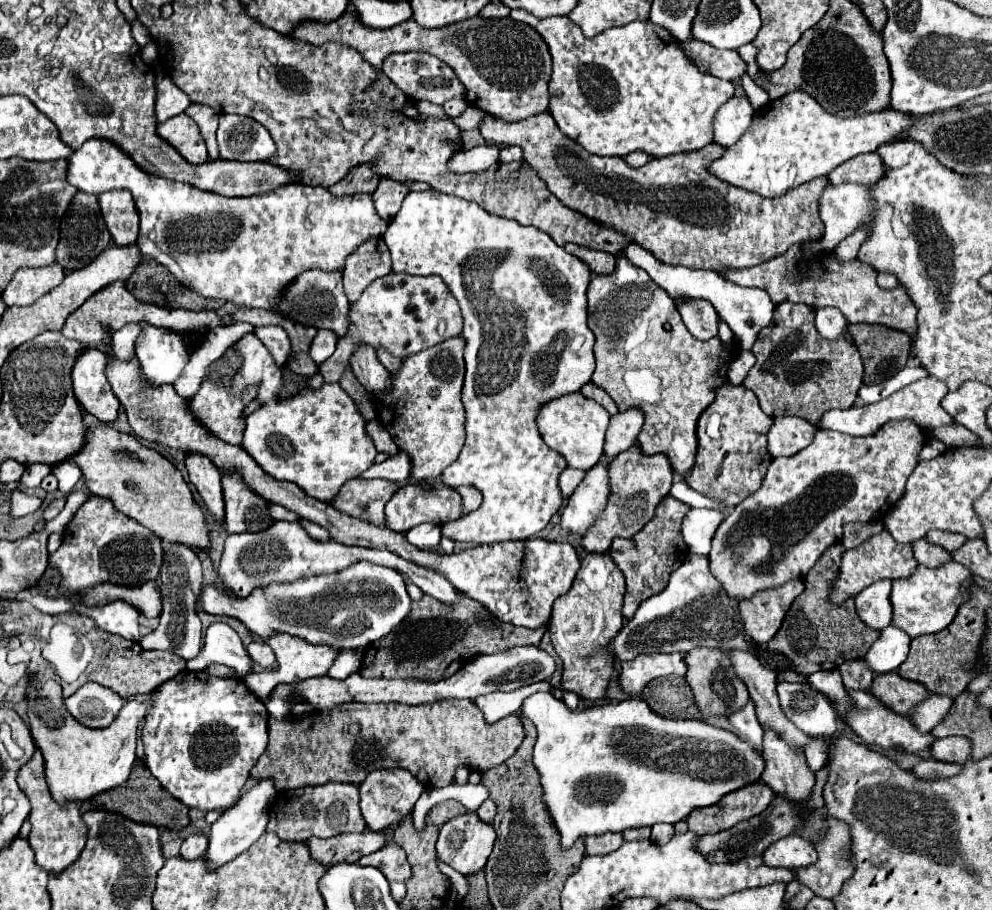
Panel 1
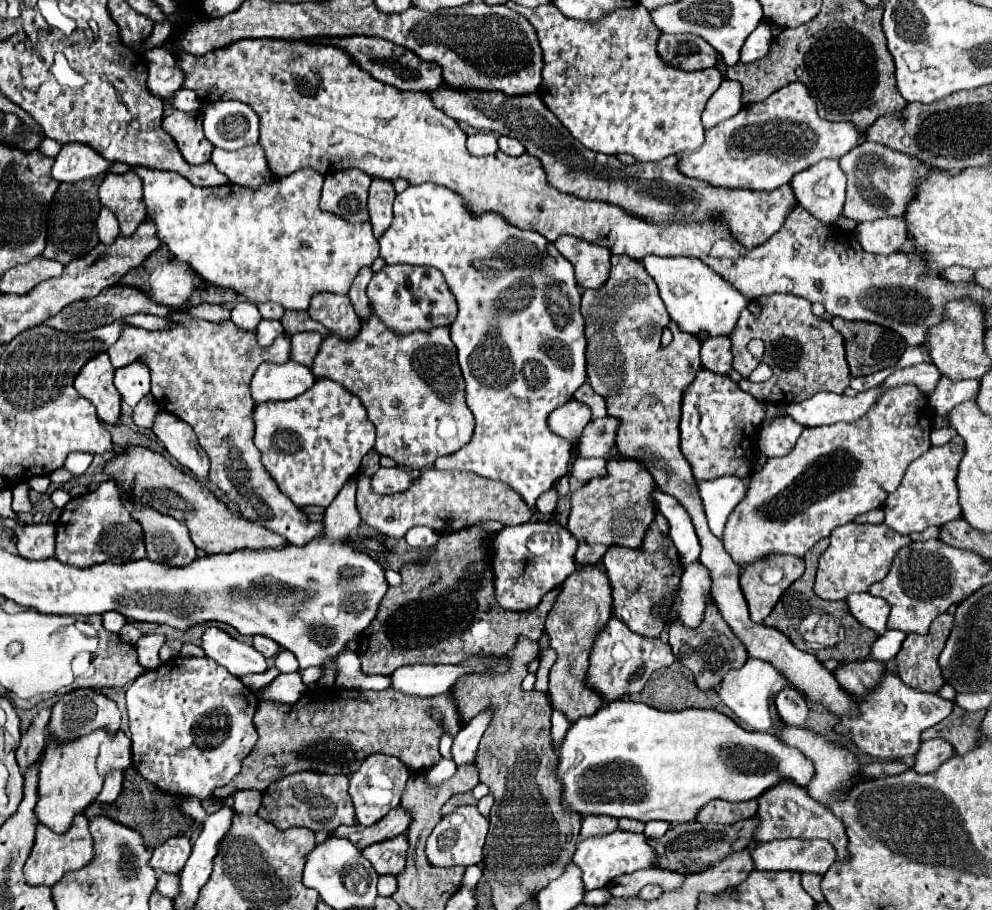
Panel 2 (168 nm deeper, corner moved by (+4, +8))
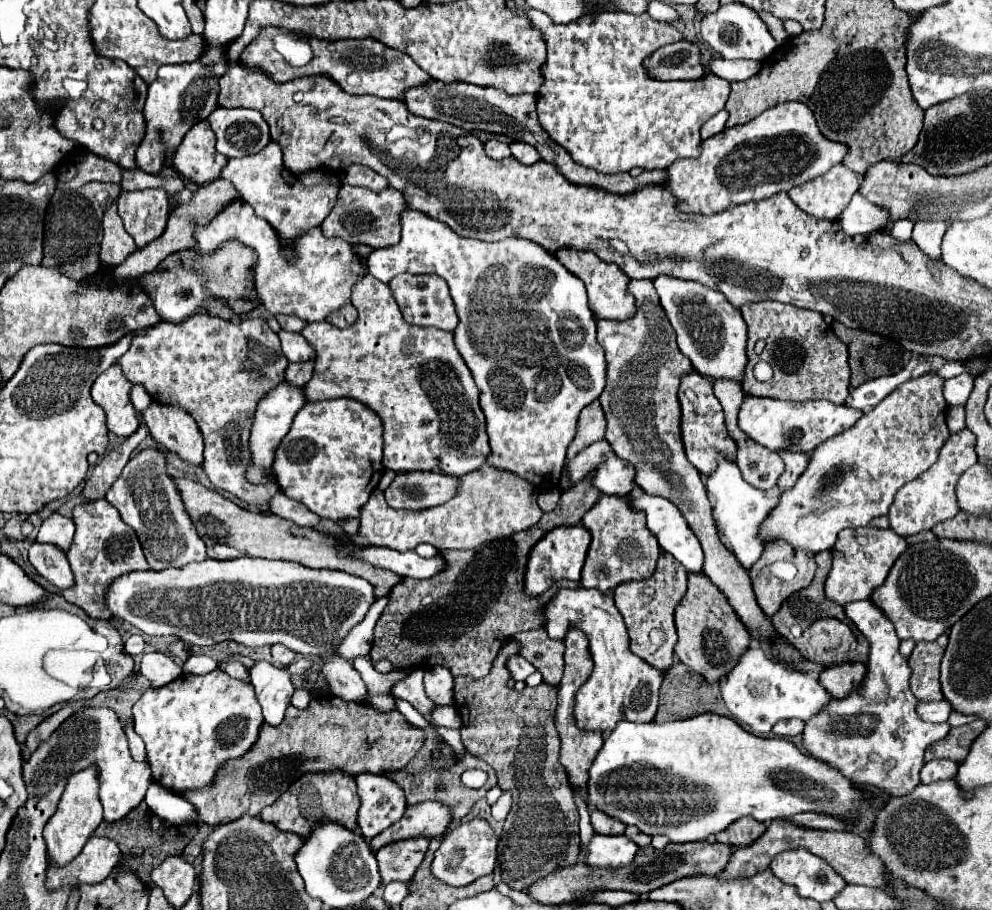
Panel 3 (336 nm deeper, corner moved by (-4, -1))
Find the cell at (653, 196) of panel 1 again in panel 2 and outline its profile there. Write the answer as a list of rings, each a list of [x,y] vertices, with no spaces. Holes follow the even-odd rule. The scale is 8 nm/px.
[[[440,85],[440,89],[434,89],[434,93],[428,93],[434,107],[444,109],[448,113],[448,117],[456,119],[456,121],[464,121],[480,131],[492,131],[496,135],[506,135],[506,137],[516,137],[524,147],[526,153],[536,155],[548,175],[548,183],[552,187],[556,187],[562,193],[570,193],[576,195],[580,199],[592,199],[592,201],[608,201],[614,203],[634,215],[640,215],[648,221],[666,221],[666,219],[682,219],[682,221],[700,221],[702,217],[714,217],[714,215],[724,215],[730,231],[734,233],[734,237],[748,249],[764,243],[766,239],[770,239],[780,227],[782,221],[786,219],[786,215],[794,209],[796,199],[794,193],[790,189],[790,185],[782,185],[774,191],[742,191],[742,189],[720,189],[720,187],[712,187],[704,181],[696,181],[696,179],[688,179],[682,173],[678,173],[676,169],[676,157],[666,157],[658,163],[634,163],[634,165],[622,165],[614,155],[600,155],[594,153],[582,145],[578,145],[578,141],[574,141],[574,137],[570,137],[566,133],[566,129],[560,125],[560,121],[554,117],[554,113],[550,113],[550,109],[546,109],[546,105],[542,103],[542,99],[538,97],[538,93],[530,93],[530,95],[522,95],[522,97],[506,97],[504,93],[498,91],[478,91],[478,89],[454,89],[450,85]]]

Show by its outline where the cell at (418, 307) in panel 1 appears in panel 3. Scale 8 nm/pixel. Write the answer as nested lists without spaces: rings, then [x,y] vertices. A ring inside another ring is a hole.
[[[398,274],[396,278],[390,280],[390,290],[394,294],[394,300],[404,316],[404,320],[412,326],[432,326],[440,330],[454,332],[458,326],[458,314],[448,290],[446,280],[440,276],[412,276],[412,274]]]

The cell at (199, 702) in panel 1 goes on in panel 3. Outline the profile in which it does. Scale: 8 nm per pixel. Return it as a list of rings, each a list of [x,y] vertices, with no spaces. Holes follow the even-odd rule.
[[[218,668],[212,670],[212,672],[206,674],[206,676],[182,674],[182,676],[178,676],[174,682],[170,682],[170,684],[166,684],[166,686],[162,686],[162,688],[148,688],[148,690],[140,696],[140,700],[134,704],[132,716],[134,716],[134,730],[136,730],[136,734],[138,734],[138,736],[144,740],[144,744],[146,744],[146,762],[148,762],[148,766],[150,766],[150,770],[152,770],[152,780],[154,780],[158,786],[162,786],[162,788],[166,788],[166,790],[172,790],[172,792],[176,792],[176,794],[184,794],[184,792],[190,792],[190,790],[200,790],[200,788],[212,786],[214,780],[216,780],[218,770],[220,770],[228,760],[234,760],[234,758],[244,756],[244,754],[256,744],[260,726],[262,726],[262,710],[260,710],[258,700],[256,700],[256,696],[254,696],[254,686],[252,686],[252,684],[246,684],[246,682],[240,682],[240,680],[228,676],[224,670],[218,670]]]

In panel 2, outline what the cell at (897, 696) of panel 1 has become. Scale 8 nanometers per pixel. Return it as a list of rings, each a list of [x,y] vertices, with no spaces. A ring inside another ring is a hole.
[[[874,659],[864,661],[850,661],[834,669],[836,681],[848,689],[852,697],[864,697],[872,687],[878,685],[882,675],[886,673],[886,665]]]

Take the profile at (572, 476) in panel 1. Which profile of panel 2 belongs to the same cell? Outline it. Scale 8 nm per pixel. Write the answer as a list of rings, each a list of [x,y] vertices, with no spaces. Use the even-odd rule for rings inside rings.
[[[578,457],[574,463],[572,475],[584,483],[588,483],[590,479],[596,479],[596,477],[606,477],[606,461],[608,459],[582,459],[582,457]]]

